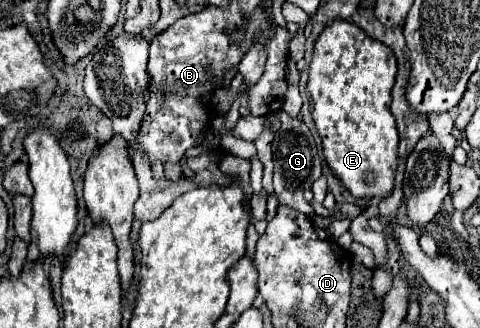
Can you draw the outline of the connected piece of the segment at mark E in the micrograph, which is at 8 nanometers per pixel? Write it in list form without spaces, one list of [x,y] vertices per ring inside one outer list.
[[[336,20],[324,28],[314,44],[314,58],[310,64],[308,96],[312,100],[312,118],[322,138],[324,160],[334,176],[354,198],[378,198],[384,200],[394,190],[394,176],[398,168],[398,130],[390,112],[390,90],[396,78],[396,56],[388,46],[368,38],[356,24]]]

